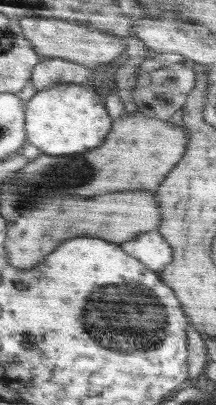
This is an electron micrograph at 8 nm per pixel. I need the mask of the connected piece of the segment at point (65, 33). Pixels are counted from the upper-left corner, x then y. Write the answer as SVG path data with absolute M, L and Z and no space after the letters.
M22 16L19 17L19 22L23 27L25 38L32 43L37 54L46 58L61 58L89 69L97 69L97 67L109 67L113 61L121 58L125 51L125 39L109 32L101 32L97 28L89 28L73 20Z

